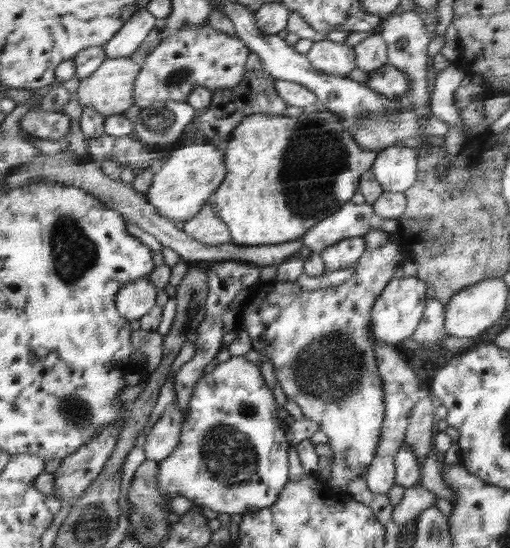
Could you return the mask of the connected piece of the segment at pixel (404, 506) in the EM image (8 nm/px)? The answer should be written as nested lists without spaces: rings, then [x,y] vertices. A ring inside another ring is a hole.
[[[413,486],[405,489],[405,494],[391,512],[391,520],[395,524],[406,524],[416,518],[423,510],[433,507],[437,495],[422,486]]]

